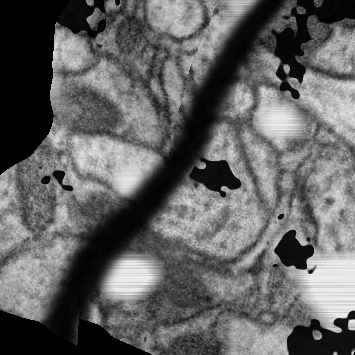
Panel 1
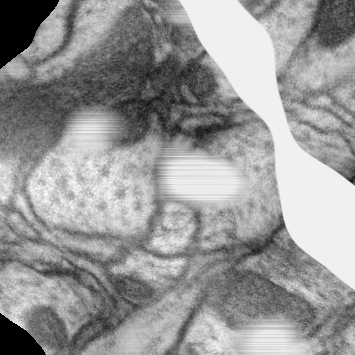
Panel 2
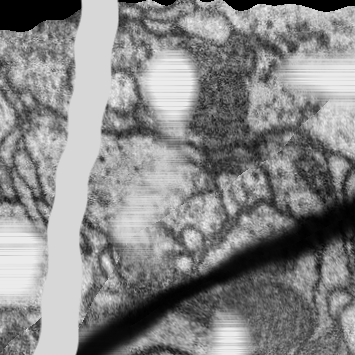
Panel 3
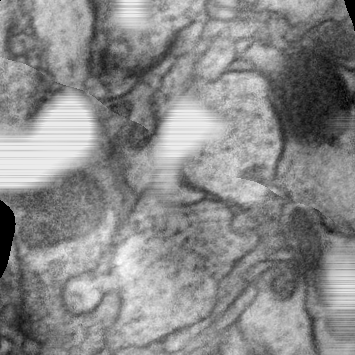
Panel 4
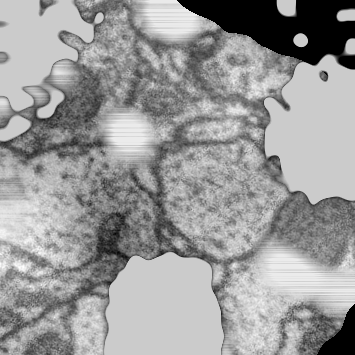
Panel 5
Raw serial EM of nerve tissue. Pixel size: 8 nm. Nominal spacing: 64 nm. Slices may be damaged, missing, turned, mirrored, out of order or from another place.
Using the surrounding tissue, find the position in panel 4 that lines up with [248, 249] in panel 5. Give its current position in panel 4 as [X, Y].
[278, 147]

